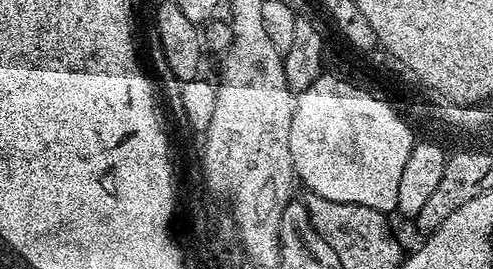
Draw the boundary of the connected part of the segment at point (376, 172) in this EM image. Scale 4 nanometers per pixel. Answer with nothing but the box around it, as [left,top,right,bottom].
[291,75,413,215]

